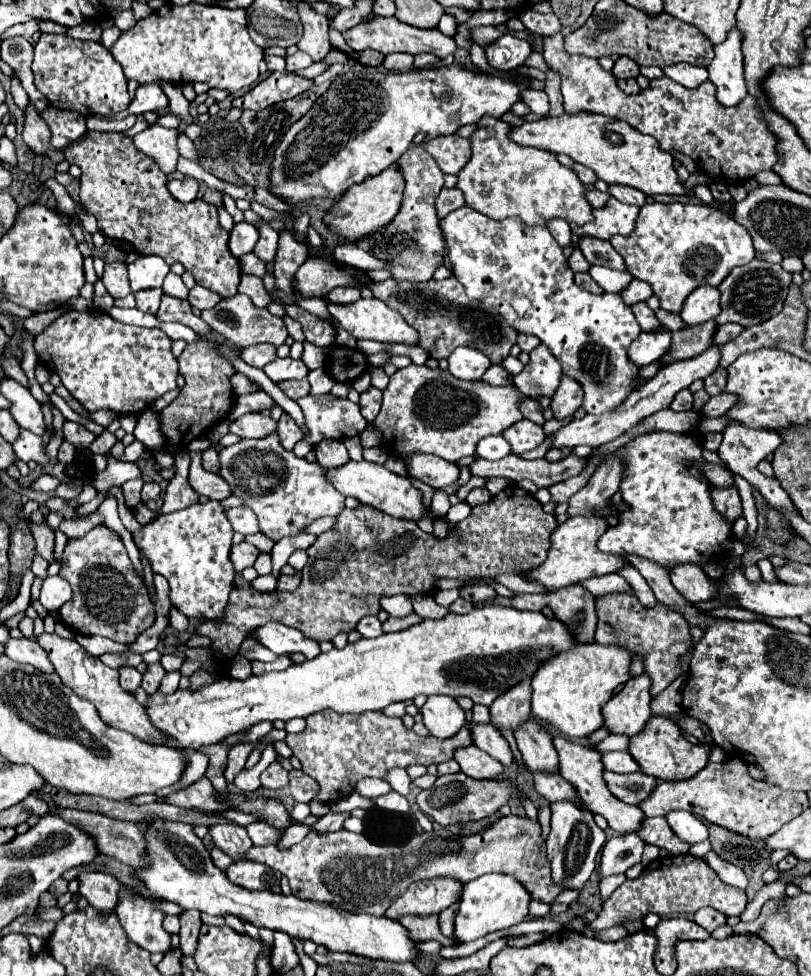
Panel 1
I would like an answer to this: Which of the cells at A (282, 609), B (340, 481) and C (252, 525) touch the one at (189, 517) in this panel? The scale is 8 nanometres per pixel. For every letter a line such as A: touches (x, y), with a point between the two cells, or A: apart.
A: touches (224, 608)
B: apart
C: touches (230, 521)

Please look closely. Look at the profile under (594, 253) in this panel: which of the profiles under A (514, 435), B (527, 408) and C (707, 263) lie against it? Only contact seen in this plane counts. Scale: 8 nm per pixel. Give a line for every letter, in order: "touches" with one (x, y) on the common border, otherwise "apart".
A: apart
B: apart
C: touches (618, 253)

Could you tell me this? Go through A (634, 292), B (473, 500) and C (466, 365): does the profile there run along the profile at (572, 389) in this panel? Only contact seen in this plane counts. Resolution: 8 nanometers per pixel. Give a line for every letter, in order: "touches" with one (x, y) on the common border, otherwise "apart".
A: apart
B: apart
C: apart

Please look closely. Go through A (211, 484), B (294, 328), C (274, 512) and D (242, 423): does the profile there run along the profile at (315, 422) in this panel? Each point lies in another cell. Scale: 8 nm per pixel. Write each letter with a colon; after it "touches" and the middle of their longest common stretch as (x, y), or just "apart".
A: apart
B: apart
C: touches (297, 455)
D: apart

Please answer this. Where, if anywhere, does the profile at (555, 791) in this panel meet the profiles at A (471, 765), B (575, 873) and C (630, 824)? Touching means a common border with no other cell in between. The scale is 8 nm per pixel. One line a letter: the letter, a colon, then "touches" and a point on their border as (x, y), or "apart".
A: apart
B: touches (570, 799)
C: touches (573, 786)

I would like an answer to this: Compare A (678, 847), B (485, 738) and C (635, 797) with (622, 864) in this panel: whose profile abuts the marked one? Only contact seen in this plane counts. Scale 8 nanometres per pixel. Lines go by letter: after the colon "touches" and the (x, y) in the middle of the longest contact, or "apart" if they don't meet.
A: touches (641, 837)
B: apart
C: apart

